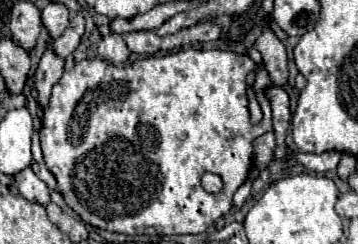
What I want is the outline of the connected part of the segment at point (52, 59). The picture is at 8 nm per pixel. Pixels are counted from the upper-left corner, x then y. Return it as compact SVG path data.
M50 38L48 48L42 54L42 60L38 64L36 80L34 80L34 88L38 90L38 104L40 104L40 108L46 106L46 102L50 98L50 92L52 92L52 86L62 78L62 74L64 74L64 58L60 58L54 52L52 38Z

